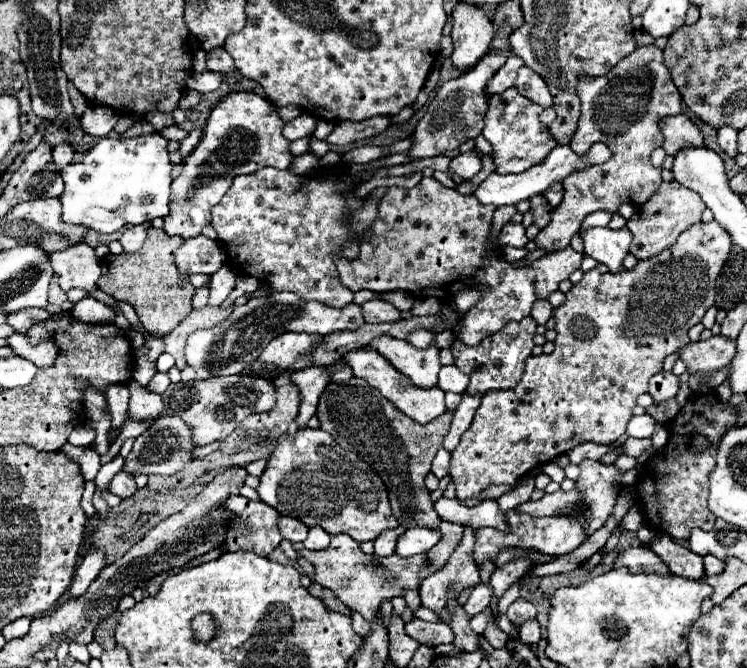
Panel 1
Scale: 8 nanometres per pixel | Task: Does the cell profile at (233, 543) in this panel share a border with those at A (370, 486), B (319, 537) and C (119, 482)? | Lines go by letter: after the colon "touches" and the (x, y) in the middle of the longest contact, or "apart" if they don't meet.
A: touches (271, 506)
B: apart
C: apart

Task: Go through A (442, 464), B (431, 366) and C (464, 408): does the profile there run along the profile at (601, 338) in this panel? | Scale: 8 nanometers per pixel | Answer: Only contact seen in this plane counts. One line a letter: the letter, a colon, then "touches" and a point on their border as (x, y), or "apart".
A: touches (449, 463)
B: apart
C: touches (468, 426)

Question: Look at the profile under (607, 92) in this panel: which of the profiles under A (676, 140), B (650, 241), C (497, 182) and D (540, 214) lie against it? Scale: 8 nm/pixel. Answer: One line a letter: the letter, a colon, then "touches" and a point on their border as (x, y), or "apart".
A: touches (660, 128)
B: touches (649, 197)
C: touches (584, 152)
D: touches (550, 219)

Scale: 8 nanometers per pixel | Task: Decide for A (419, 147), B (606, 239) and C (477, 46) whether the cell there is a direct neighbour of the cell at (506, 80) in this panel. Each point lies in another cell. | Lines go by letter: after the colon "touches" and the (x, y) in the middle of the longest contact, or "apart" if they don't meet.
A: touches (492, 75)
B: apart
C: apart

